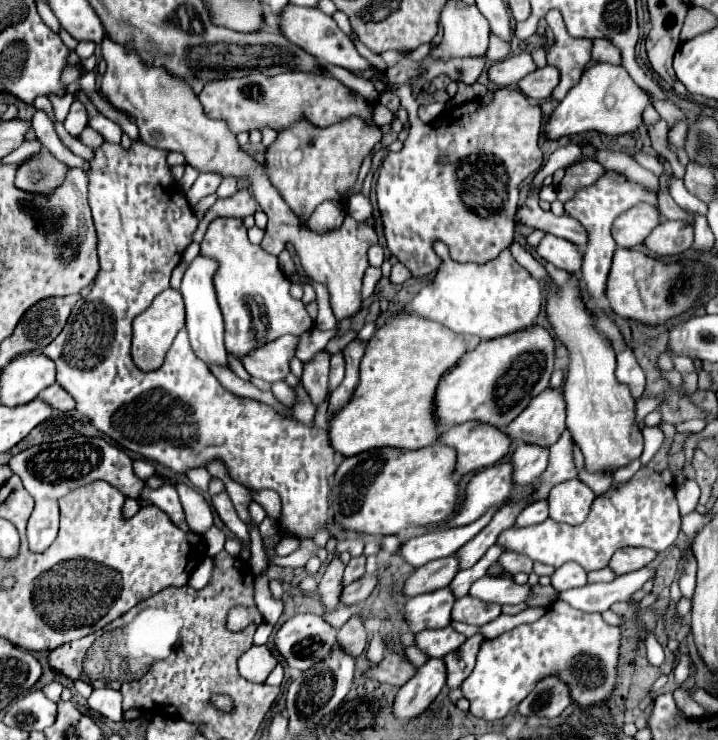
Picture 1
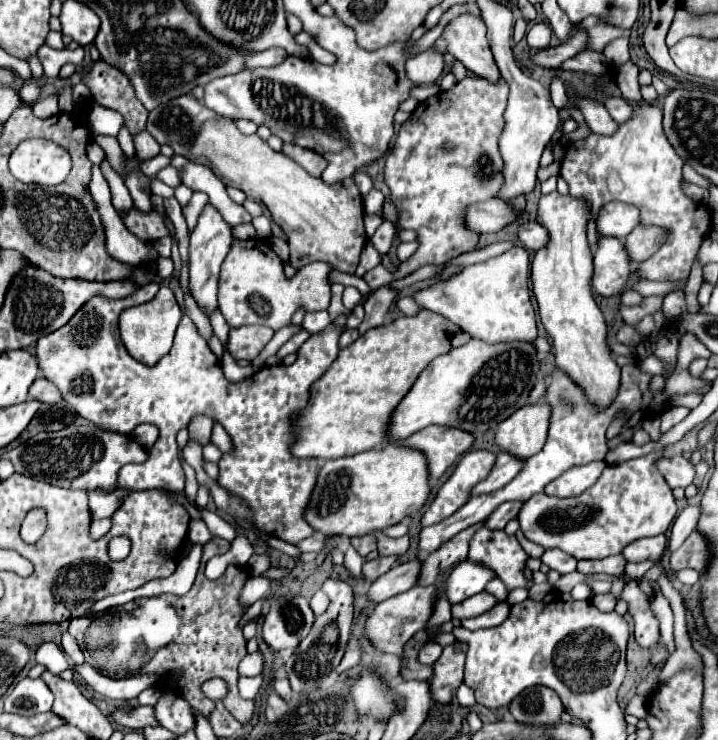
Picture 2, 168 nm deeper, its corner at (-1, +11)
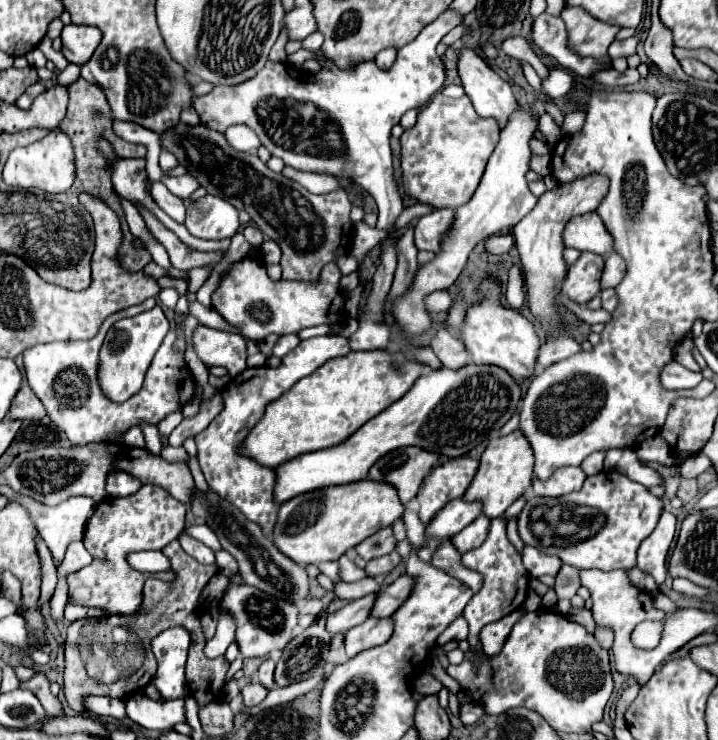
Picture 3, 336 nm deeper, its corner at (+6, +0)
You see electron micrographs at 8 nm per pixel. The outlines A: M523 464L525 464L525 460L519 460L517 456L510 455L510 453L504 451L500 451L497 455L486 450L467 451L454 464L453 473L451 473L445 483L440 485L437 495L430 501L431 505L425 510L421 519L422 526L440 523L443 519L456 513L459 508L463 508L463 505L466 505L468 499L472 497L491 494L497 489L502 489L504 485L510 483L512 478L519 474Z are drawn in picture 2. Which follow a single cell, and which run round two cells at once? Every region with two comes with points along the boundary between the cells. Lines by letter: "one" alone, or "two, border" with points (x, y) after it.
A: two, border (496, 455), (486, 476), (470, 491), (470, 497)

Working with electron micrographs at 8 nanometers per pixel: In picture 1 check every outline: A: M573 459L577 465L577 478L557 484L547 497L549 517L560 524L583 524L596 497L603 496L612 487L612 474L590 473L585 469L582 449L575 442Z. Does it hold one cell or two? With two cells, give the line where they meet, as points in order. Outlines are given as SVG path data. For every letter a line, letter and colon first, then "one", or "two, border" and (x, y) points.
A: two, border (577, 476), (587, 486), (596, 496)

